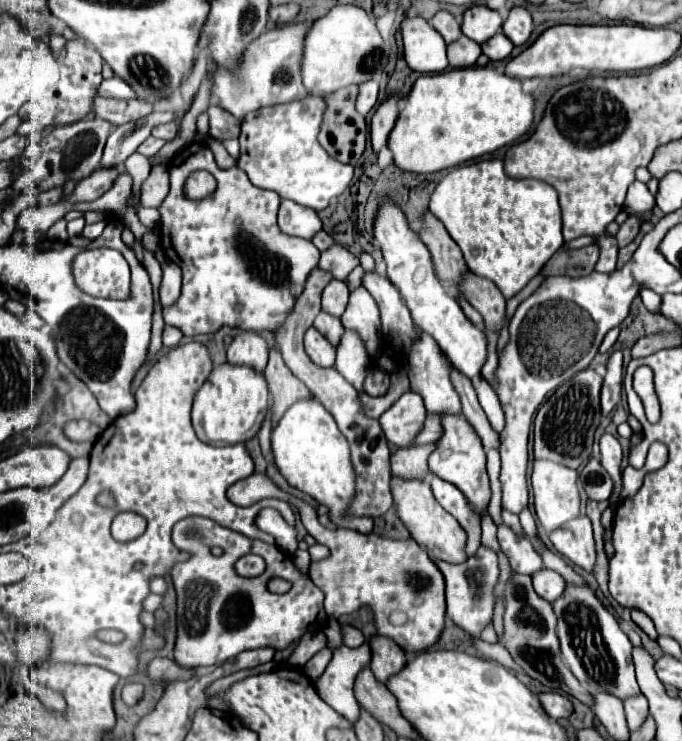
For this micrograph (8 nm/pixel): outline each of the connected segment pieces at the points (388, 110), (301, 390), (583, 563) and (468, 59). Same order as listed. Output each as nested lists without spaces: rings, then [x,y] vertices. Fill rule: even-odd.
[[[392,96],[374,112],[370,122],[370,142],[372,142],[374,154],[388,146],[388,136],[396,120],[398,120],[398,98]]]
[[[278,348],[270,350],[270,360],[264,370],[270,394],[272,394],[272,422],[276,422],[288,406],[292,406],[296,400],[310,396],[310,390],[288,370],[288,366],[282,360],[282,354]]]
[[[578,516],[566,522],[562,528],[550,534],[554,548],[566,556],[572,564],[584,568],[586,572],[594,570],[596,564],[596,548],[592,538],[592,524],[588,516]]]
[[[460,36],[456,42],[452,42],[448,46],[450,68],[468,68],[468,66],[474,66],[480,54],[482,54],[480,44],[472,42],[470,38]]]

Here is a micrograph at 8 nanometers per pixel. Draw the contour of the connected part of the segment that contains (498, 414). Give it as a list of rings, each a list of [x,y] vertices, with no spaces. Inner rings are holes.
[[[482,376],[472,378],[472,386],[474,386],[476,394],[478,394],[478,402],[480,402],[482,410],[486,412],[492,428],[494,428],[496,432],[500,432],[500,430],[504,428],[504,410],[502,410],[502,406],[500,406],[498,396],[496,396],[494,390],[492,390],[492,386],[490,386]]]

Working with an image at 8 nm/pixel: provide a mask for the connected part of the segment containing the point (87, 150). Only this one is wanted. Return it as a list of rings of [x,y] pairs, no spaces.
[[[86,118],[68,126],[54,128],[44,140],[42,140],[42,156],[34,164],[34,182],[36,186],[42,184],[44,190],[52,190],[56,186],[64,186],[68,180],[78,184],[80,180],[88,178],[98,166],[102,158],[102,150],[106,144],[106,138],[112,130],[112,124],[102,118]]]

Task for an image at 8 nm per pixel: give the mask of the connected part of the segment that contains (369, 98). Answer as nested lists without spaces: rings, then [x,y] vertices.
[[[370,80],[370,82],[364,82],[360,86],[360,92],[358,92],[358,98],[356,98],[356,110],[366,116],[374,104],[376,104],[376,94],[378,94],[378,82],[376,80]]]

